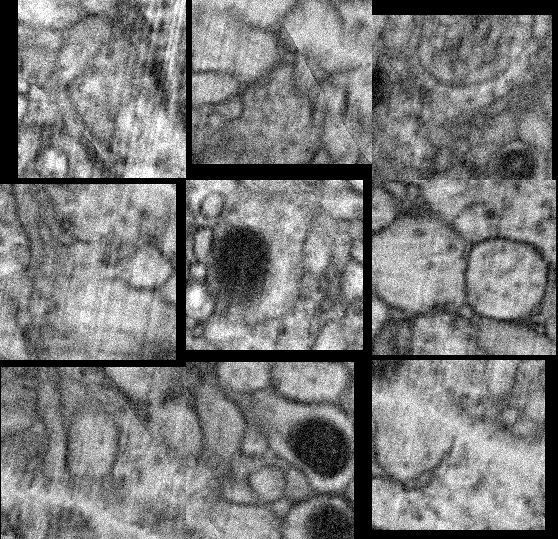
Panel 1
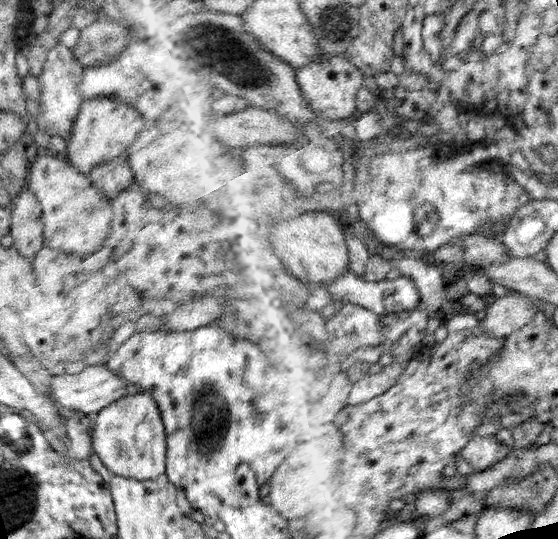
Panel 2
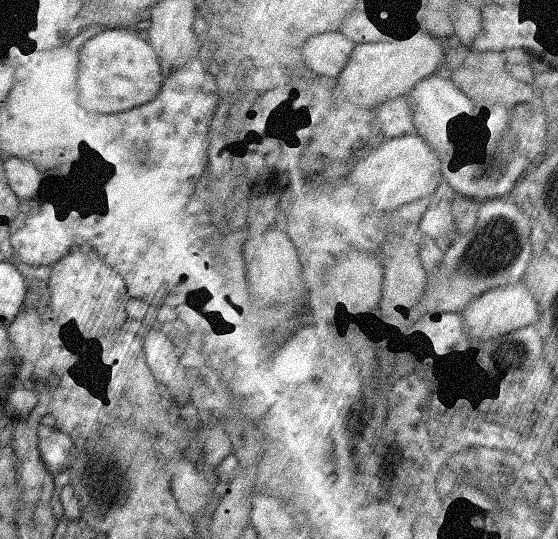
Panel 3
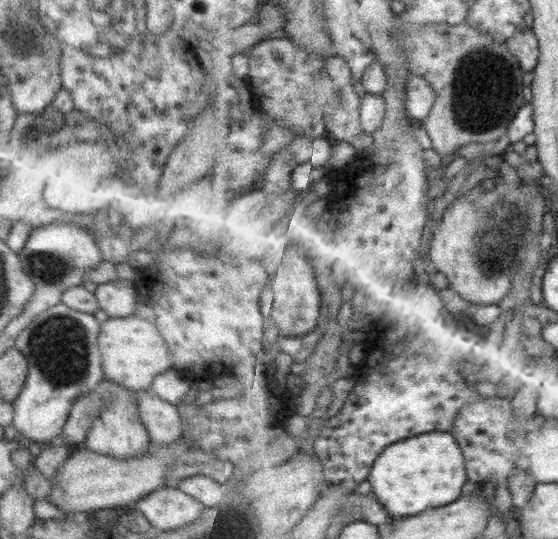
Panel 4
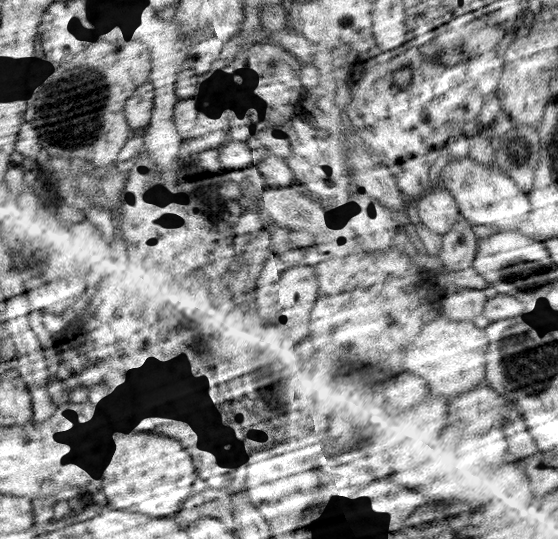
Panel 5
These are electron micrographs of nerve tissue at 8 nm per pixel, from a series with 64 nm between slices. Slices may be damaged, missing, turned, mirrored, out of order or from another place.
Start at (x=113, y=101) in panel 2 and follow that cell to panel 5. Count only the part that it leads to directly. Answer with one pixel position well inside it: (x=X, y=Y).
(x=475, y=435)

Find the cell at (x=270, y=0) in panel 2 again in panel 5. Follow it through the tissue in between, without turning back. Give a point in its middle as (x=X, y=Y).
(x=486, y=197)

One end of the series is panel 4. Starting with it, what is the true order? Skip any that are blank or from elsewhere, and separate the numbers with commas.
4, 5, 1, 3, 2

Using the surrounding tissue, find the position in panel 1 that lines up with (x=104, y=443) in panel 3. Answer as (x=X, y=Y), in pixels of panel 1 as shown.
(x=247, y=298)

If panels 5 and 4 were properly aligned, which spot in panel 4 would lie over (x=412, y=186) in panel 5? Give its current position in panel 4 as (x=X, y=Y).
(x=144, y=174)

